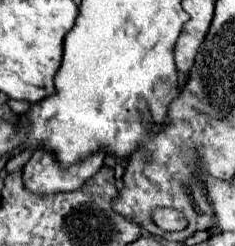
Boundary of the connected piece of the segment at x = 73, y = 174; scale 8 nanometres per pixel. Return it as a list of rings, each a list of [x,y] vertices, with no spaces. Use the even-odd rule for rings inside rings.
[[[35,151],[29,163],[23,167],[23,187],[35,195],[77,191],[87,179],[91,179],[103,165],[103,153],[97,153],[83,163],[61,169],[51,153]]]

